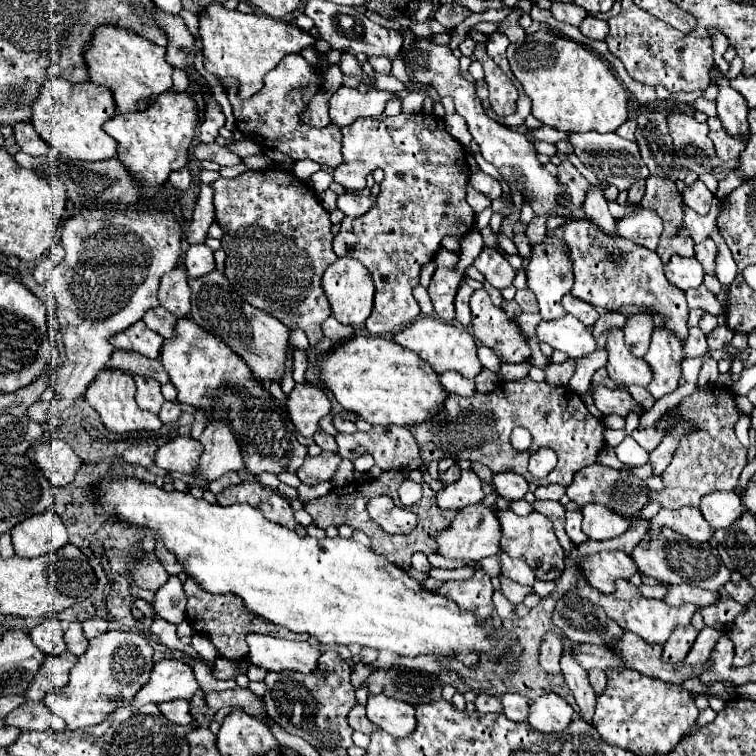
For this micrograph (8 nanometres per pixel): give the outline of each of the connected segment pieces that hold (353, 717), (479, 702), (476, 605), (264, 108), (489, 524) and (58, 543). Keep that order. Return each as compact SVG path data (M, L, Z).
M355 705L355 707L349 711L347 721L349 721L349 725L351 725L355 731L361 731L361 733L367 733L367 735L371 735L371 733L375 733L375 731L379 729L375 723L371 723L371 721L367 719L365 707L361 707L361 705Z
M477 695L477 699L475 699L475 709L481 713L481 715L487 715L487 713L501 713L501 709L499 709L499 699L495 699L495 697L491 697L491 695Z
M477 571L467 581L445 581L441 589L435 593L441 593L449 599L453 599L461 609L475 611L479 621L485 621L493 615L493 585L489 581L489 575L485 571Z
M301 55L285 57L271 73L265 77L265 87L249 97L247 101L239 101L233 87L235 81L221 81L229 91L229 101L233 105L233 115L237 119L237 129L245 135L245 139L261 145L263 149L277 149L295 161L313 159L325 169L335 169L343 163L341 155L341 129L329 123L323 129L315 129L311 125L301 123L299 115L305 111L309 99L317 93L317 73L311 71L311 65Z
M467 505L467 509L459 509L455 521L435 535L437 539L437 553L447 559L461 559L461 561L481 561L485 557L499 553L499 521L493 509L479 505Z
M53 509L39 513L37 517L29 517L11 529L13 547L19 557L39 557L51 551L59 551L67 545L67 531Z

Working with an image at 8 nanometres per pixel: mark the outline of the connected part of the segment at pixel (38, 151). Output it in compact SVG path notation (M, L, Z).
M31 123L15 125L15 143L19 145L21 151L31 156L48 155L51 152L51 147L35 133Z

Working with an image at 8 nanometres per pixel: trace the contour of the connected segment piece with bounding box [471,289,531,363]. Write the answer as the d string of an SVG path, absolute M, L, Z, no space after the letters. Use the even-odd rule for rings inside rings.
M477 289L471 297L473 335L487 347L495 349L503 363L523 363L531 357L529 345L521 339L515 323L503 309L495 307L485 289Z

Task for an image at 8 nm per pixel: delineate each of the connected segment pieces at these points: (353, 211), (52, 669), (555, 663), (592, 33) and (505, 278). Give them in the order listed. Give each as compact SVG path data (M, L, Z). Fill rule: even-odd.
M339 195L337 199L337 209L343 211L347 217L359 217L363 213L367 213L367 209L371 209L371 205L375 203L375 197L373 195Z
M69 651L63 655L47 655L41 671L35 675L35 681L31 683L29 693L25 695L29 701L43 701L43 697L55 689L55 687L65 687L69 681L69 671L75 665L77 657Z
M545 633L539 647L539 663L547 673L559 673L559 657L563 653L563 637Z
M585 17L583 19L583 23L579 25L579 31L585 35L585 37L589 37L589 39L597 39L597 41L603 41L607 35L607 25L605 25L605 21L601 21L601 19L593 19L593 17Z
M485 247L473 261L473 267L483 273L485 281L489 281L495 289L505 289L513 283L515 279L515 271L511 269L511 265L501 257L501 253L497 249Z

